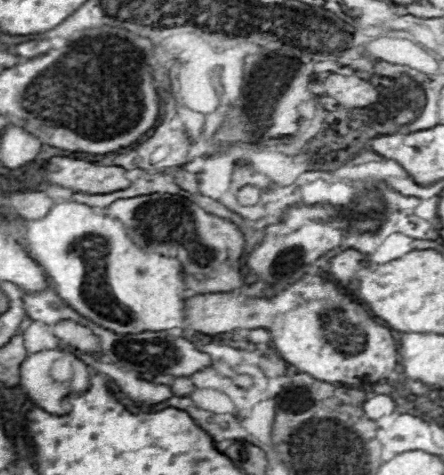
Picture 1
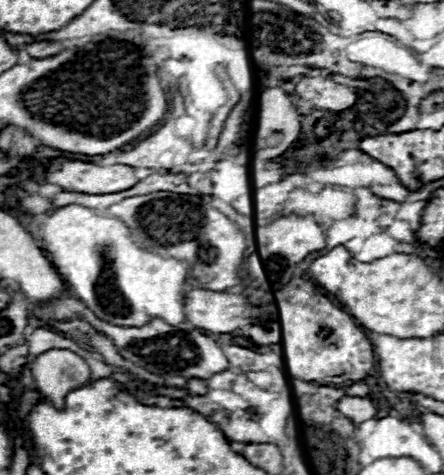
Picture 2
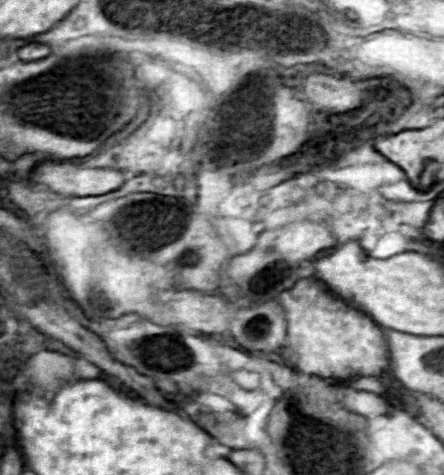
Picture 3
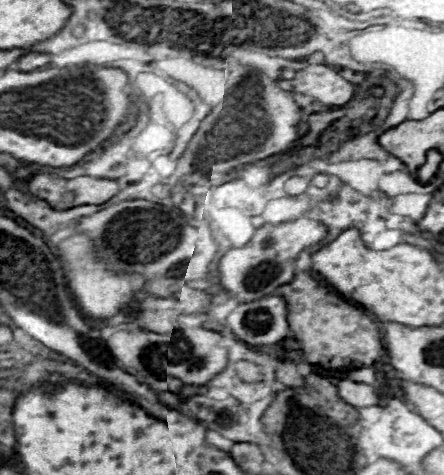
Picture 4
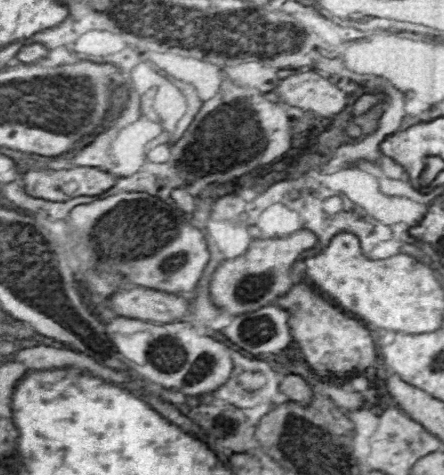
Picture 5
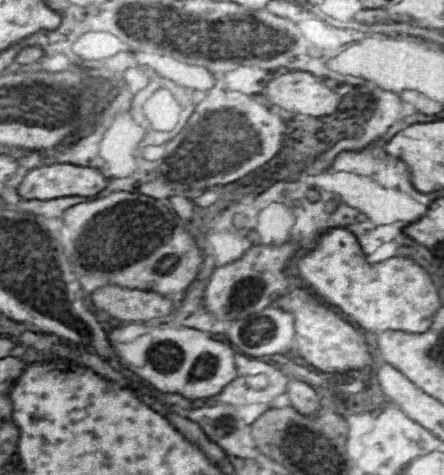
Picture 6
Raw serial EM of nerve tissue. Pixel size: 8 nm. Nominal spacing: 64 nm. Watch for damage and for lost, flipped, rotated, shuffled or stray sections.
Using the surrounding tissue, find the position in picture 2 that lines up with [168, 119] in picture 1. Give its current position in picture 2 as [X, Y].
[182, 117]

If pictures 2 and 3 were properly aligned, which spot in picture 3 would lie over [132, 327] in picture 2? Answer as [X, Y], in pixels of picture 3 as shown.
[121, 329]

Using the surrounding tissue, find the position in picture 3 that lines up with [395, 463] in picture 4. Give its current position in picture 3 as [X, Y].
[395, 471]

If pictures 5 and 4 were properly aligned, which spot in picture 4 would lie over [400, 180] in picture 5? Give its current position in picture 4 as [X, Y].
[400, 172]

